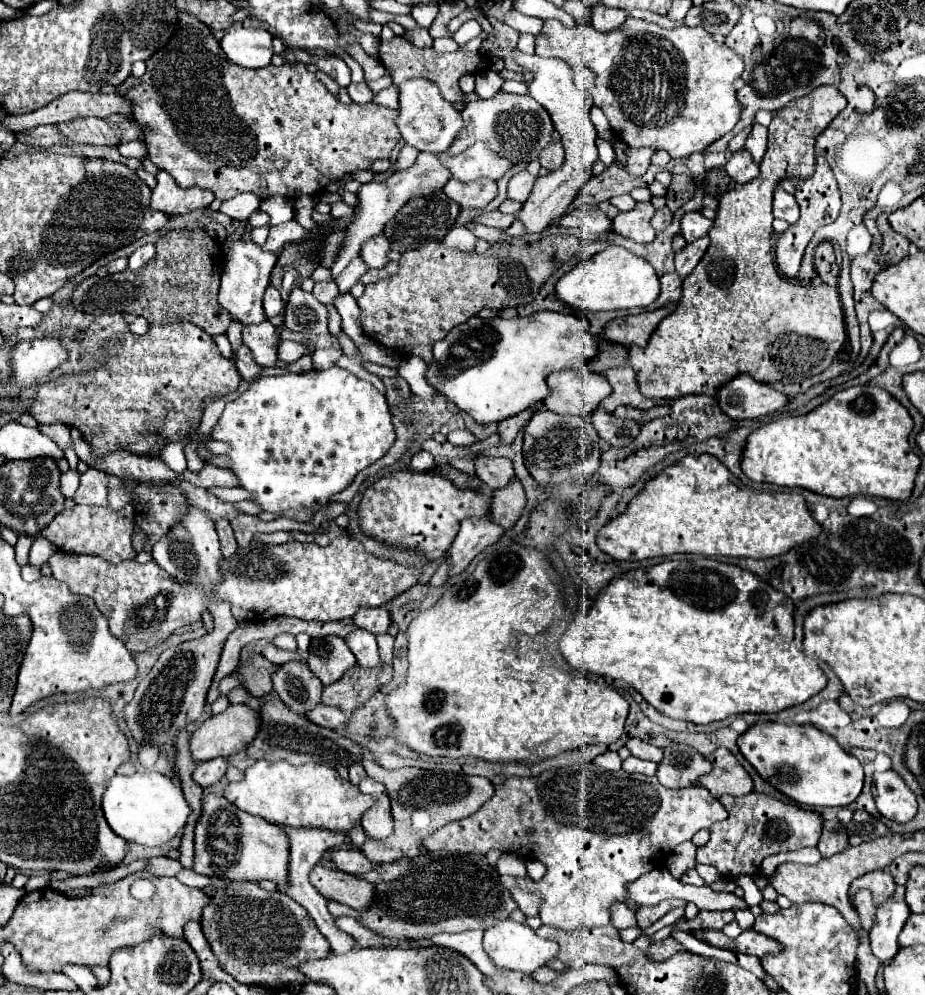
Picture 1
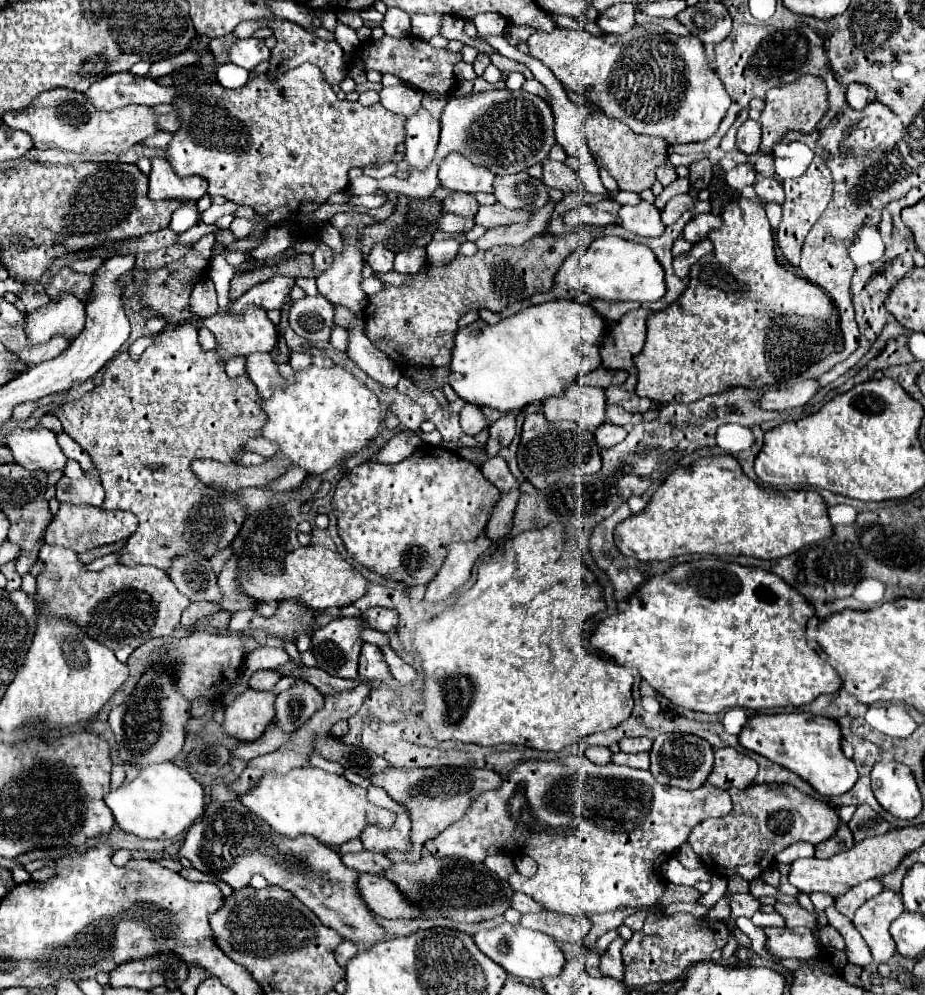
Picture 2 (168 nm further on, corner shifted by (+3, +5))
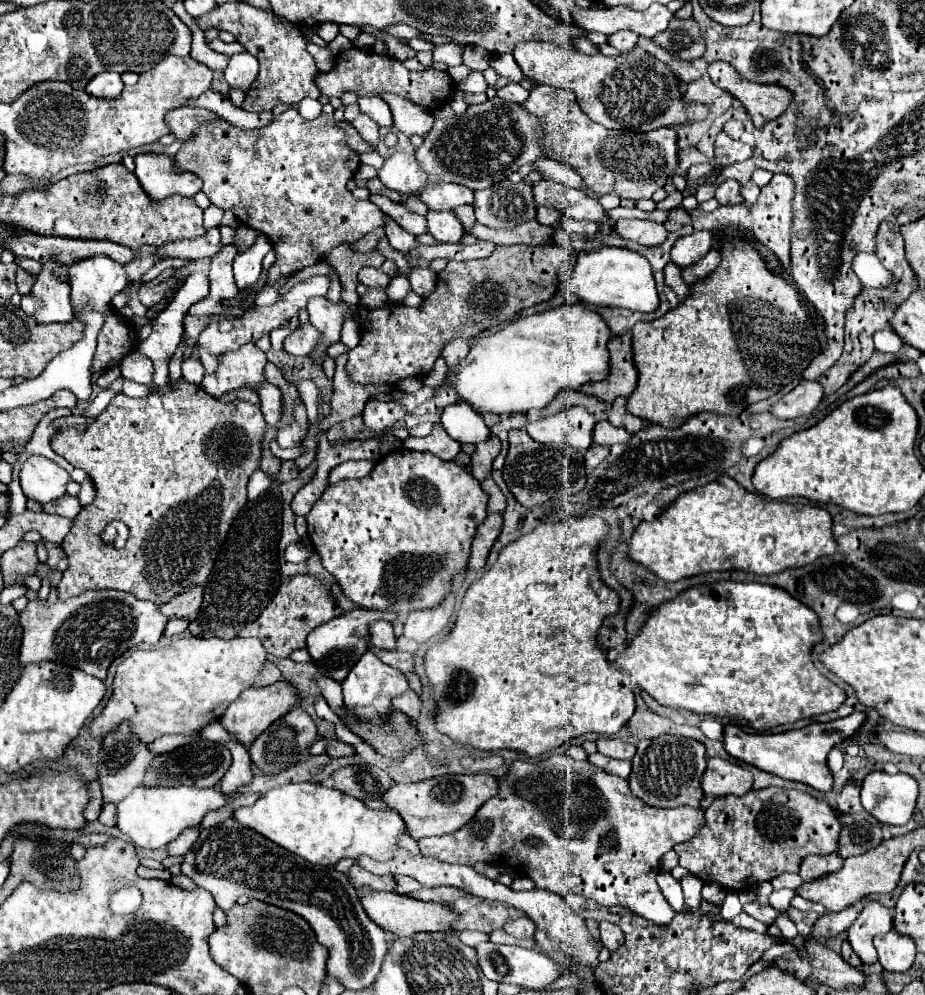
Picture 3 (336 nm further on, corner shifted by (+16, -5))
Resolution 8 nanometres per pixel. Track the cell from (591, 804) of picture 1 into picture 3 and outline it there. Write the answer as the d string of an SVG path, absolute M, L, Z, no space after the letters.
M556 753L548 759L544 759L542 763L528 763L528 761L514 761L506 773L504 779L500 779L500 791L488 799L480 809L478 813L474 815L474 819L470 823L466 823L462 829L458 829L456 833L448 833L448 835L442 835L442 837L424 837L418 841L418 847L420 847L420 853L424 857L436 857L438 861L444 861L444 863L458 863L458 865L476 865L478 861L484 861L484 863L492 863L496 865L496 859L498 859L498 865L508 865L512 869L516 869L516 873L520 875L526 875L530 877L538 889L548 889L552 893L558 893L558 895L568 895L568 893L576 893L576 895L584 895L588 899L594 899L598 901L600 905L622 905L622 907L628 907L630 911L658 923L658 925L664 925L672 919L674 909L666 903L658 883L656 883L656 875L660 873L660 857L670 851L676 843L684 843L688 839L692 839L692 835L696 835L696 831L704 825L704 809L696 811L692 807L678 807L678 809L658 809L658 807L648 807L640 797L636 797L626 779L618 777L618 775L610 775L606 771L602 771L600 767L592 765L590 761L574 761L570 759L566 753Z

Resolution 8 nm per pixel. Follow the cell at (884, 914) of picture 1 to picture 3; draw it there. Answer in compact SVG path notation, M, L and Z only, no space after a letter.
M870 901L862 909L860 917L850 925L850 929L844 935L845 940L850 941L852 949L858 953L862 963L876 963L876 949L872 945L874 935L892 931L892 911L884 905Z

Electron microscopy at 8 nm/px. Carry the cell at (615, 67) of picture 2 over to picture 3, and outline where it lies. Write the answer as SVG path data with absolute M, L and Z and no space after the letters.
M520 43L514 51L514 59L522 69L524 77L536 83L570 89L578 97L578 105L586 115L604 125L606 129L634 129L652 131L656 127L674 127L684 121L700 121L708 115L708 107L700 103L686 105L680 93L676 77L670 69L656 61L648 53L632 51L620 57L584 55L574 49L562 49L554 43Z

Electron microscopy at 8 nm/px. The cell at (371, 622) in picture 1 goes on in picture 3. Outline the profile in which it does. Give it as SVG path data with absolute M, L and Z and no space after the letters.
M374 621L370 625L370 635L372 635L372 645L376 649L396 649L396 635L394 635L394 627L388 621Z

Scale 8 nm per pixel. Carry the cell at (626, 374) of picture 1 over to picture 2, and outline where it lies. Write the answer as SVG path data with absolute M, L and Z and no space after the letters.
M629 375L625 383L619 385L609 385L605 389L607 395L607 403L611 405L621 405L625 411L633 411L633 413L645 413L647 409L653 407L653 403L649 399L641 399L635 393L635 385L637 385L637 377Z

